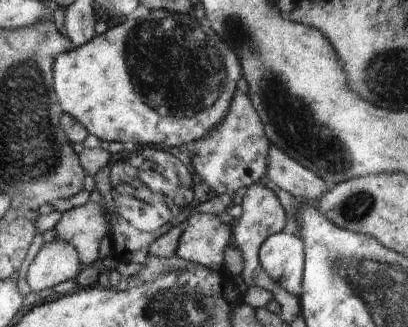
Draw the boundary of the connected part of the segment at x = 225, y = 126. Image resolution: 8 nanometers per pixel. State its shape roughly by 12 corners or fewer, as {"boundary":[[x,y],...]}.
{"boundary":[[249,94],[191,145],[216,195],[268,178],[268,140]]}

